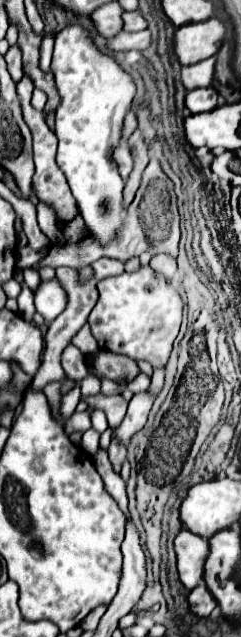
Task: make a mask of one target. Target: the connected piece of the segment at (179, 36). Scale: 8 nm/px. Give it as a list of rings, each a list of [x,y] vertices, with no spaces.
[[[219,19],[189,23],[173,31],[173,49],[181,65],[199,63],[215,55],[221,47],[225,27]]]

